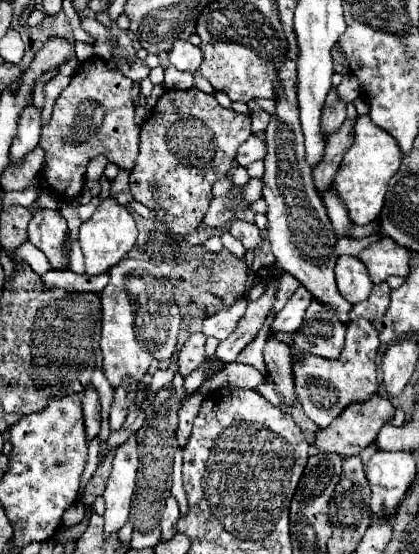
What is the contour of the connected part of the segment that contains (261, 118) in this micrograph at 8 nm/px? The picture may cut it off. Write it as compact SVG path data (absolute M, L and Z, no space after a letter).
M257 110L251 114L251 120L253 120L253 132L259 134L259 132L265 132L267 126L269 126L269 120L271 120L271 114L267 114L265 110Z

